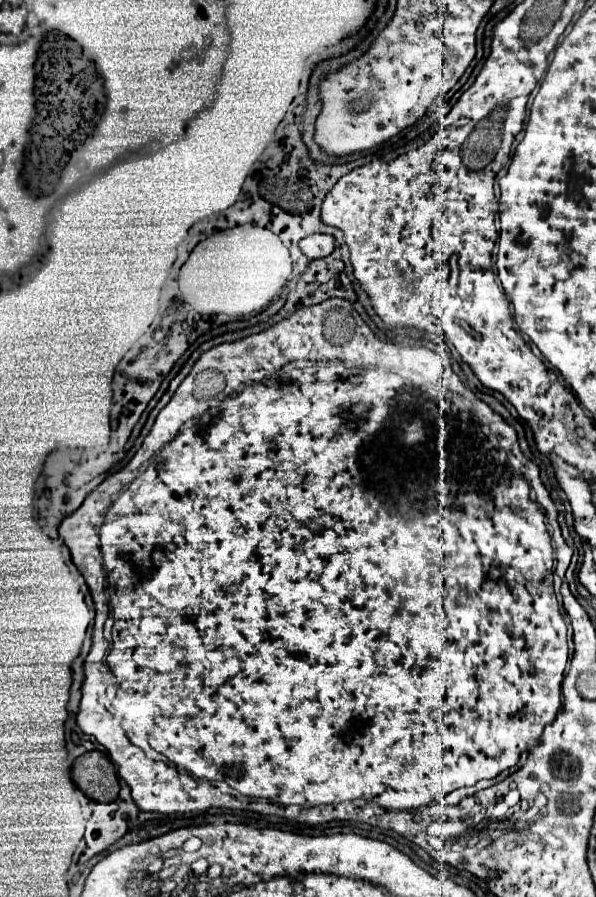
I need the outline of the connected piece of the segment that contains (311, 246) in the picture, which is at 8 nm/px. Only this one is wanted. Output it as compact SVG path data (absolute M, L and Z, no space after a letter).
M312 234L312 236L306 236L304 240L300 240L300 250L310 260L326 258L334 250L334 238L330 234Z

